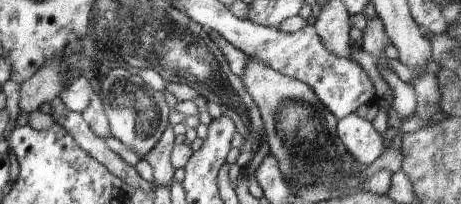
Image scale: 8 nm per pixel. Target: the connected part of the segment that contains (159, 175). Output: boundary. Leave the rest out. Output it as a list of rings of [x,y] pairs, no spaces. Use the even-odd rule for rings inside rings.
[[[169,125],[164,129],[159,141],[153,146],[153,149],[143,157],[145,164],[151,167],[152,174],[154,175],[155,184],[162,186],[170,186],[175,168],[170,162],[170,157],[175,144],[175,133],[173,126]]]

